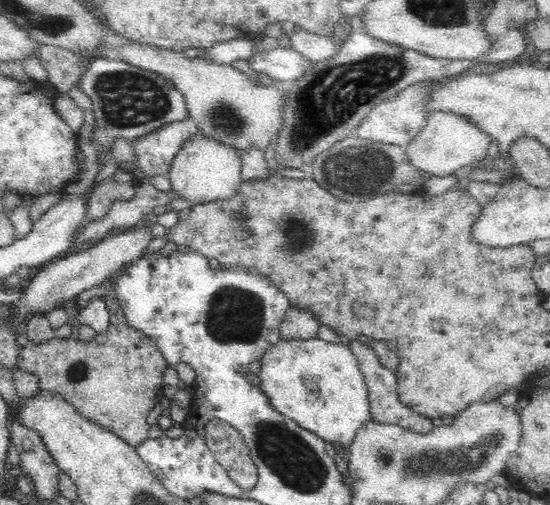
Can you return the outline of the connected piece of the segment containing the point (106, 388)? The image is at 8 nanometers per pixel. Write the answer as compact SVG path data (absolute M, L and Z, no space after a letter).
M104 297L104 300L110 310L110 325L106 333L97 333L91 342L82 342L72 338L66 338L60 342L54 337L44 343L29 341L18 353L17 367L26 373L36 375L39 379L39 389L59 395L80 415L94 423L101 424L128 445L136 448L149 438L150 425L147 424L146 419L148 419L149 411L152 411L163 396L162 376L168 364L152 339L127 325L123 309L116 300L111 297Z

